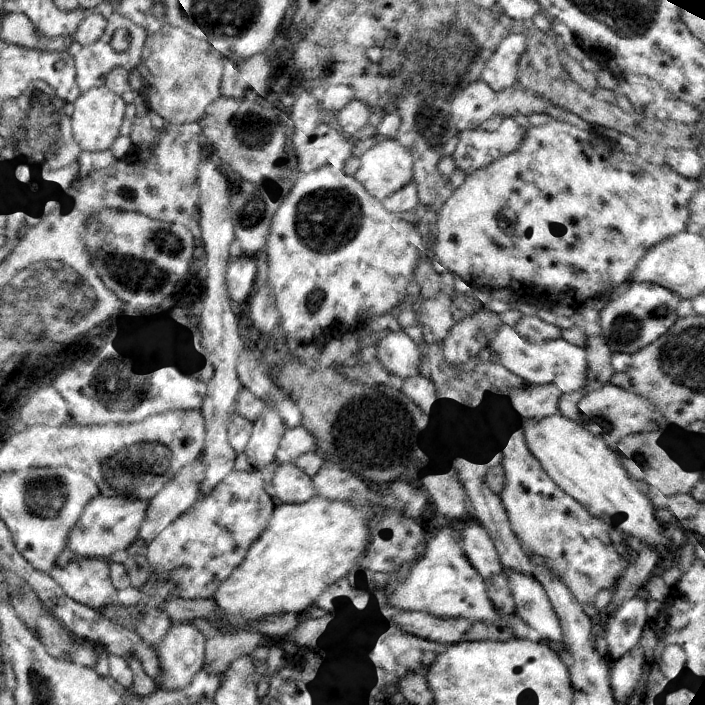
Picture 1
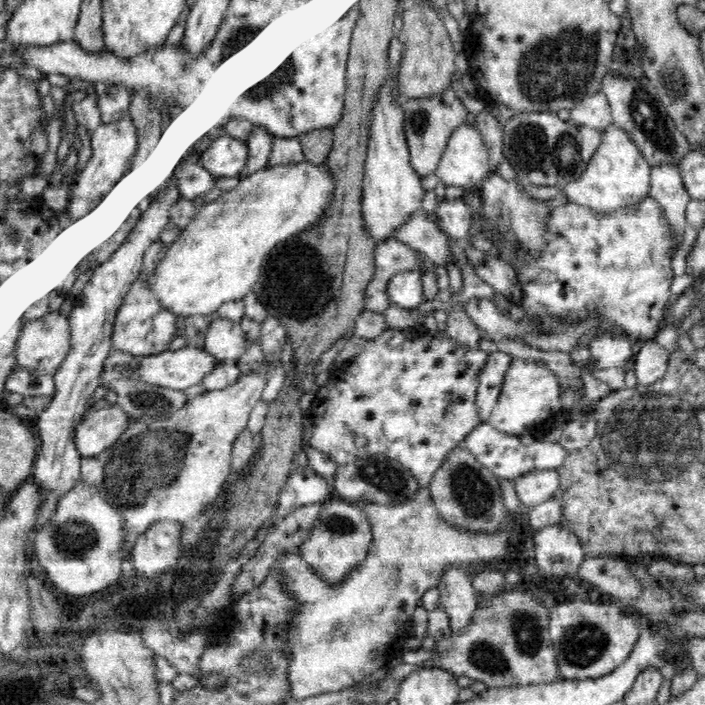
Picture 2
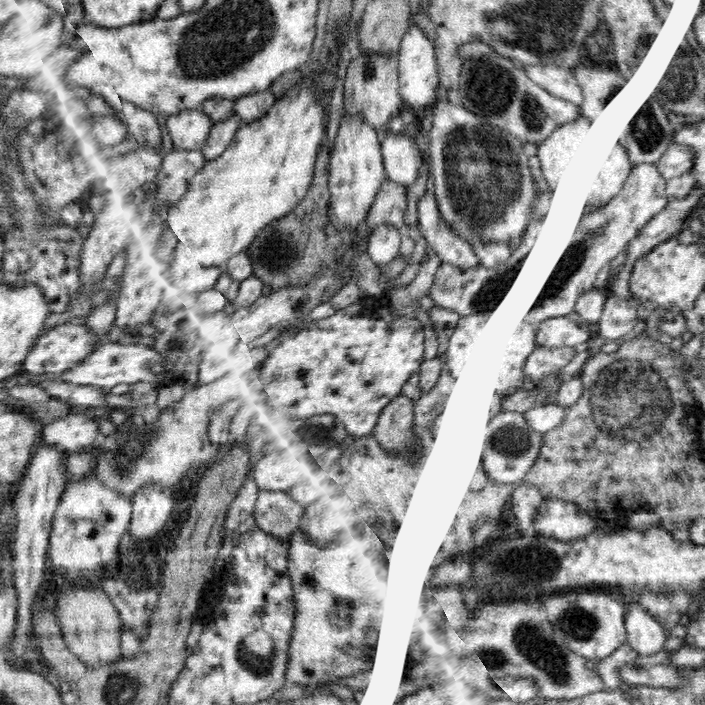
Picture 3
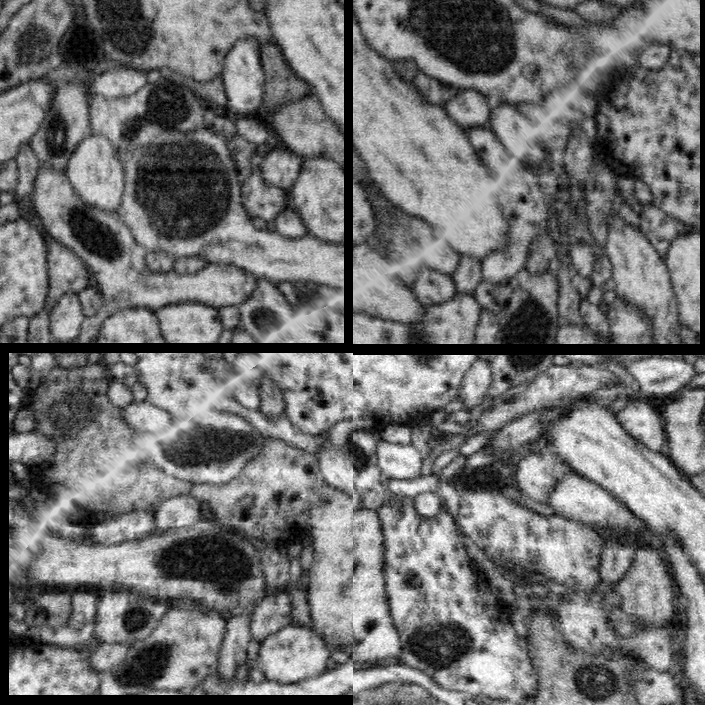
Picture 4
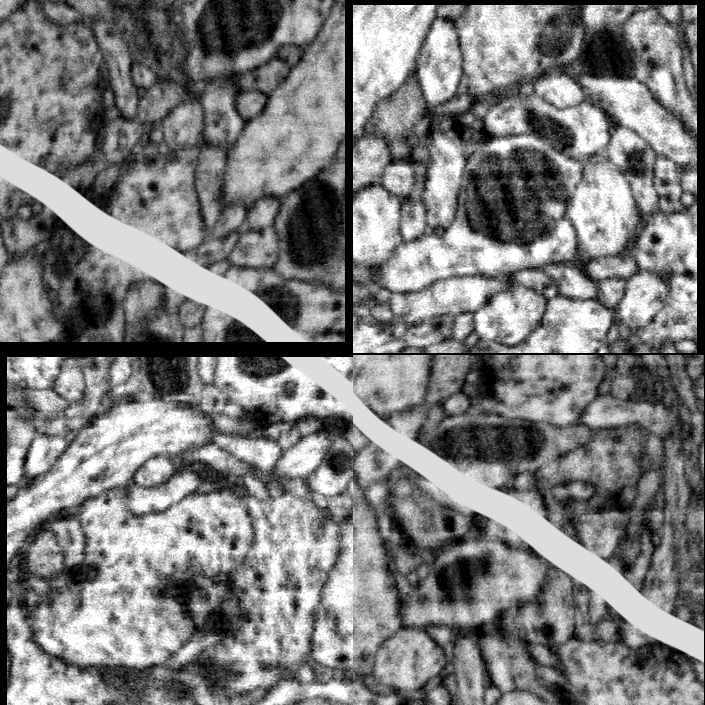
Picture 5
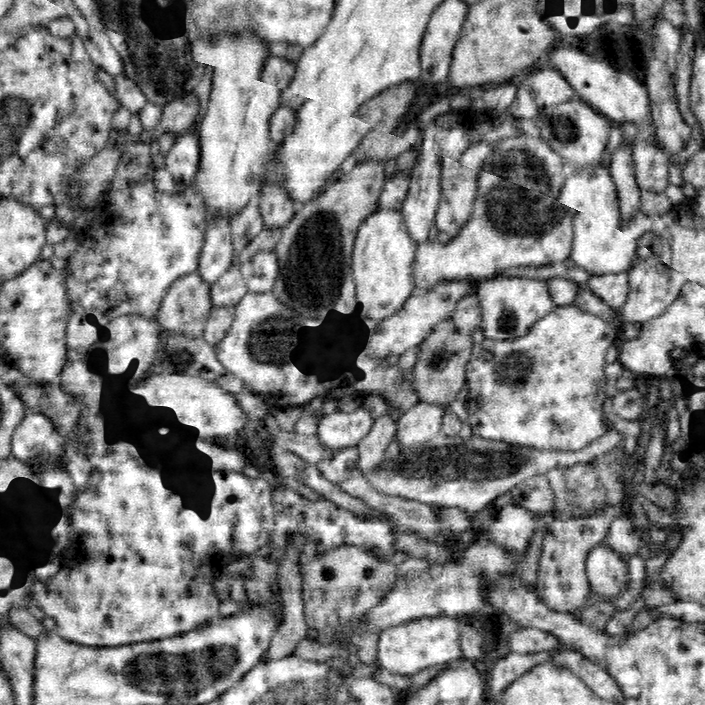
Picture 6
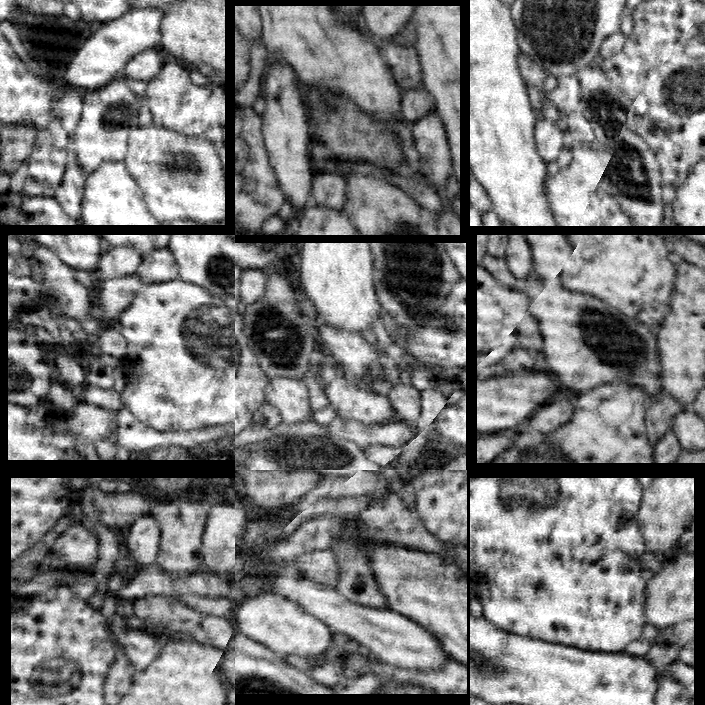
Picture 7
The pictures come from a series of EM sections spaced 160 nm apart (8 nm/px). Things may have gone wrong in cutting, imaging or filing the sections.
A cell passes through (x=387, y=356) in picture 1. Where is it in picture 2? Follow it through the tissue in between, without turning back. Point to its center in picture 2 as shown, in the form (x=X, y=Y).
(x=406, y=291)

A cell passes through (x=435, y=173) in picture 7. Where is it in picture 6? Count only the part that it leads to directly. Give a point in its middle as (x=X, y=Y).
(x=278, y=208)

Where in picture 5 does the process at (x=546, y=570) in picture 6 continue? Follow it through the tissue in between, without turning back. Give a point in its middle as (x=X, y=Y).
(x=553, y=619)

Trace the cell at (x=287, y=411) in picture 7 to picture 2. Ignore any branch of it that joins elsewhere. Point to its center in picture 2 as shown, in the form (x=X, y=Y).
(x=341, y=540)

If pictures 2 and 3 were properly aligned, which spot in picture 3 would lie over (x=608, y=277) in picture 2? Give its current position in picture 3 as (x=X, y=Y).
(x=582, y=249)

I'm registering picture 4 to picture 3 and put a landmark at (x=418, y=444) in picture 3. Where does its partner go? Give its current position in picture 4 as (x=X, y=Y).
(x=243, y=459)

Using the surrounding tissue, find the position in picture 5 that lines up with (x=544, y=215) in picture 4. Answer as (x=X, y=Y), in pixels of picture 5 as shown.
(x=154, y=197)

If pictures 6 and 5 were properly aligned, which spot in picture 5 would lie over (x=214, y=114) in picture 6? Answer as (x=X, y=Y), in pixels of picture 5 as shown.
(x=200, y=87)

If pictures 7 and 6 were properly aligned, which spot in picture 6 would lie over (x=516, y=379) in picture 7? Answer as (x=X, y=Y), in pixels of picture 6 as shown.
(x=197, y=381)

